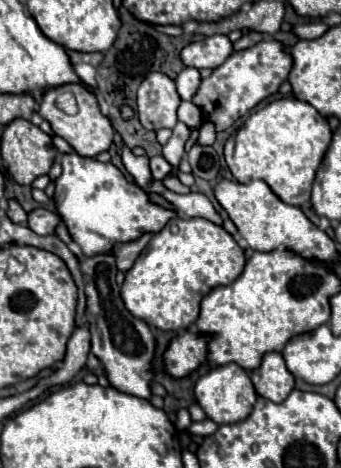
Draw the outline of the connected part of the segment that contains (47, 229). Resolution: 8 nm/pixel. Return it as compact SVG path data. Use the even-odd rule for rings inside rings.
M38 208L28 214L28 228L40 236L54 234L54 228L58 226L58 222L60 222L60 216L44 208Z

